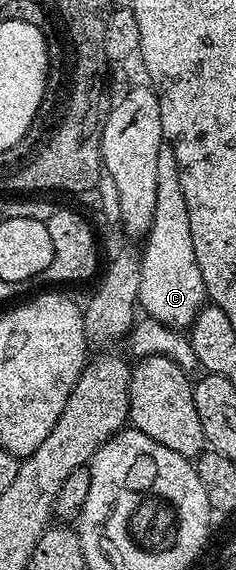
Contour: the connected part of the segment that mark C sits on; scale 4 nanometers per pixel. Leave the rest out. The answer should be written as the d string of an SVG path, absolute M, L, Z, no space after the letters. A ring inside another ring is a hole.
M172 148L159 150L159 167L155 169L155 218L149 235L144 237L141 253L141 281L137 295L145 316L158 320L166 328L185 330L206 307L207 297L199 262L195 262L195 246L191 242L191 218L187 218L187 202L179 182L179 168Z

